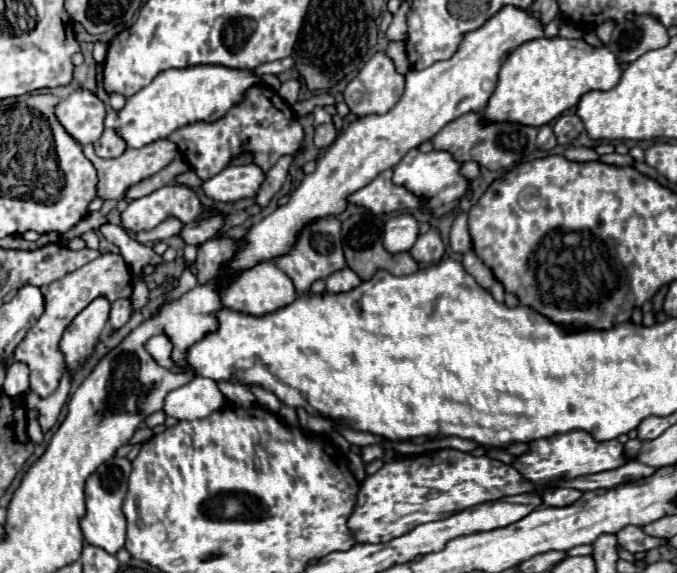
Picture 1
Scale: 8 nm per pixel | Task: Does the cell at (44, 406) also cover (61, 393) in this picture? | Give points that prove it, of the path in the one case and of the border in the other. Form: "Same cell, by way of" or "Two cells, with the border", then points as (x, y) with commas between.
Same cell, by way of (53, 403)

